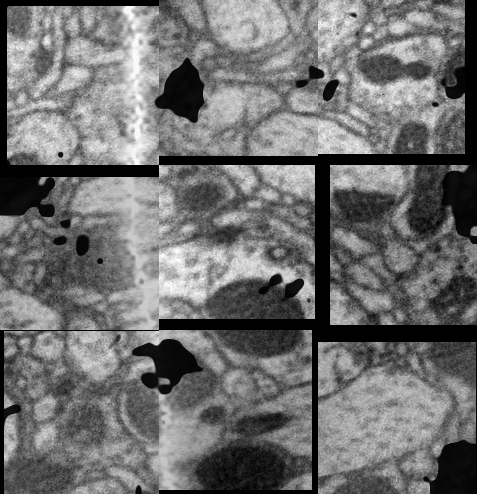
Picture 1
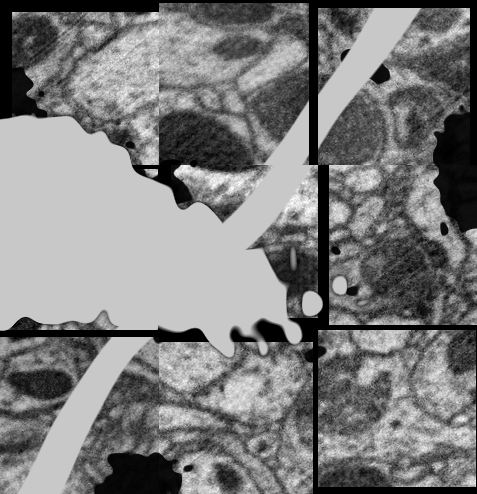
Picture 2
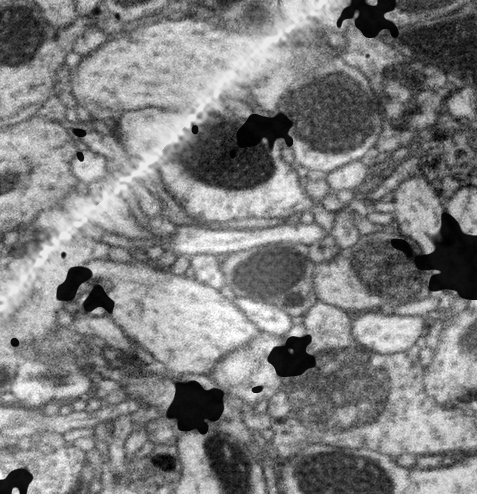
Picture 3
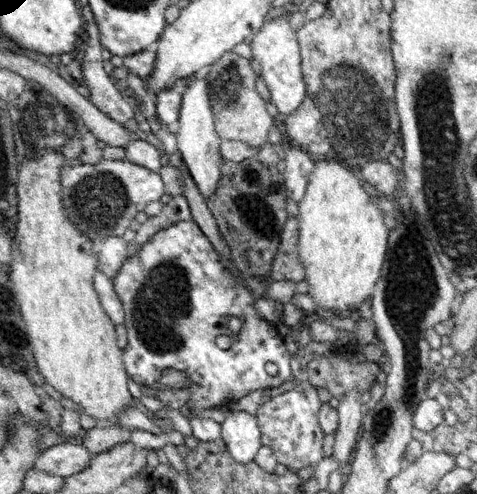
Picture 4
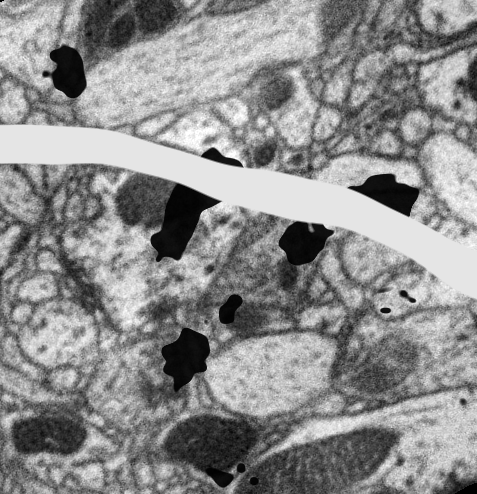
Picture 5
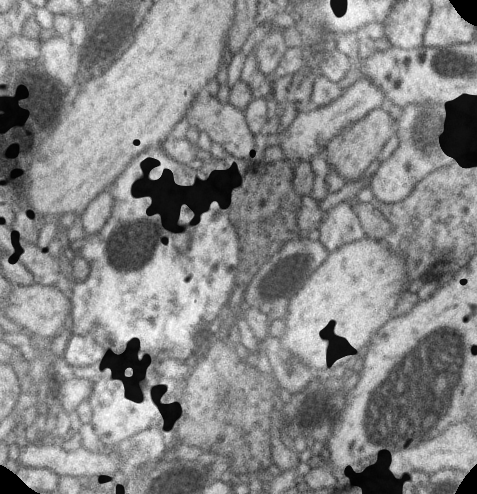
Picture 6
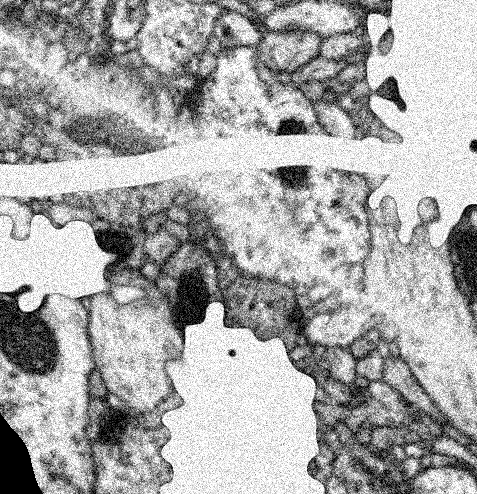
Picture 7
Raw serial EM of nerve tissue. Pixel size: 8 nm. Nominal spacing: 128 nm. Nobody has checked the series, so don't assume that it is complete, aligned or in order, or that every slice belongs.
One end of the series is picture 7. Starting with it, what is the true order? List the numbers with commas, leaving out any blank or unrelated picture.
7, 6, 5, 4, 3, 2, 1

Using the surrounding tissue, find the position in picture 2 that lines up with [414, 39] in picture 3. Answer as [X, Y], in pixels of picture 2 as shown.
[418, 62]

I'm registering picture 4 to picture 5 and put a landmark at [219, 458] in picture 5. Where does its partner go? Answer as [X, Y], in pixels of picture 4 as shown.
[428, 288]

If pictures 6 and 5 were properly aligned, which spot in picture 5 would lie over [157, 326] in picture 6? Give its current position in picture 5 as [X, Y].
[124, 283]

